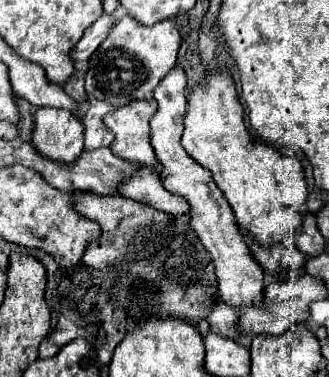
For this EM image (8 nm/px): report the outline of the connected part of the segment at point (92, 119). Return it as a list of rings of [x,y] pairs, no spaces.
[[[89,98],[89,110],[83,116],[83,126],[85,126],[85,150],[95,150],[101,146],[111,146],[113,142],[113,134],[111,130],[103,124],[103,116],[113,112],[115,106],[97,100],[97,98]]]

